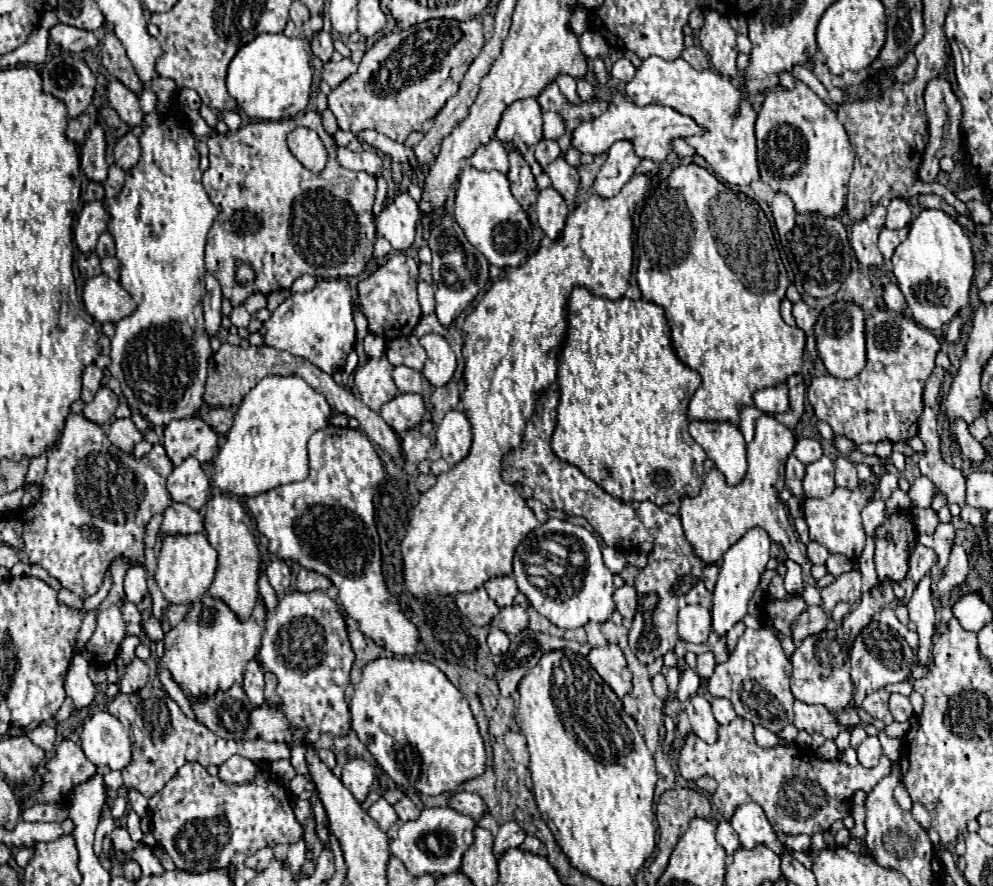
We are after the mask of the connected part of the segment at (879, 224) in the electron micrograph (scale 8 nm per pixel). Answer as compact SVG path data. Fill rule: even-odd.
M874 206L868 218L852 224L850 228L850 244L862 266L878 268L884 264L884 258L878 250L878 234L884 228L884 218L886 218L886 208Z

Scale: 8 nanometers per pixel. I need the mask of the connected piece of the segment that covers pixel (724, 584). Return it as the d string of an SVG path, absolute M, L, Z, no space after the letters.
M756 526L750 528L734 546L728 548L728 552L722 558L720 574L714 588L714 606L712 606L712 628L716 634L724 636L736 622L740 622L746 614L748 600L752 598L754 590L760 584L760 576L766 570L766 564L770 560L770 536L764 532L764 528Z

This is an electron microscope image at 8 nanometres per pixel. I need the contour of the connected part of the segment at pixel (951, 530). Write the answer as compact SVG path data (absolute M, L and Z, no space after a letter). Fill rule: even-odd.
M940 523L932 535L919 535L918 542L932 548L938 556L938 574L944 576L944 568L948 564L952 542L955 538L955 528L949 523Z

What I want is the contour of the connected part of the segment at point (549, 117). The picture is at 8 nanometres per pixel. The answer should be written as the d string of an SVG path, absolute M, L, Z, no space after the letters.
M544 112L544 138L558 140L566 134L566 122L558 112Z

